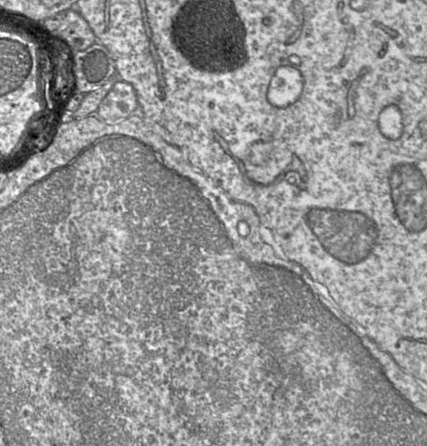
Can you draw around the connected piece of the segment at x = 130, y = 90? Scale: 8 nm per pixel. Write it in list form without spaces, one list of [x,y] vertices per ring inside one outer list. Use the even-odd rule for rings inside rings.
[[[118,80],[100,103],[97,115],[106,123],[114,123],[139,114],[139,105],[133,86]]]

